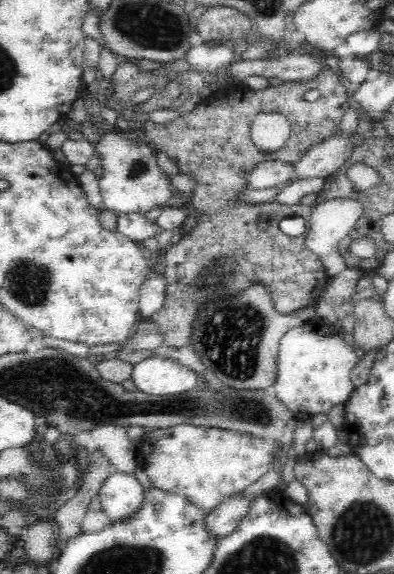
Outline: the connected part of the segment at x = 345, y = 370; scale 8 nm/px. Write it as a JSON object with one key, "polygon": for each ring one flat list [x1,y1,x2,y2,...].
{"polygon":[[315,315,298,326,280,339,270,389,297,420,304,421,313,416,327,415,334,406,345,404,350,399,356,388,350,380,350,373,361,359,360,347,352,337,328,327,320,316]]}

